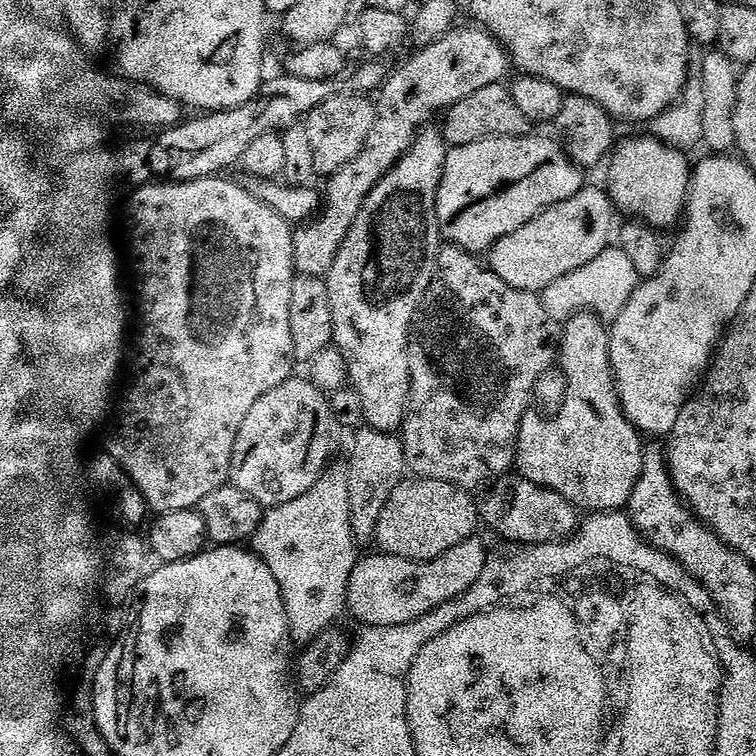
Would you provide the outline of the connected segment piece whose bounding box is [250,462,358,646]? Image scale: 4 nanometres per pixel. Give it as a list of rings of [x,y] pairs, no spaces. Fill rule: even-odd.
[[[344,462],[335,464],[320,475],[320,481],[310,490],[306,490],[302,498],[294,498],[294,502],[282,502],[267,509],[250,541],[251,551],[255,552],[262,562],[266,562],[266,566],[270,566],[270,574],[274,574],[282,590],[292,631],[292,643],[296,646],[314,643],[323,632],[327,632],[337,623],[336,619],[340,615],[345,615],[348,606],[350,574],[358,559],[358,545],[352,532],[348,465]]]

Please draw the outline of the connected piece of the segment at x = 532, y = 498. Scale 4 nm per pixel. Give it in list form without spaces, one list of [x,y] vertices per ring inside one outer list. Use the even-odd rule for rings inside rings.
[[[501,478],[487,489],[488,497],[479,501],[480,519],[489,524],[500,536],[505,536],[512,546],[531,544],[559,544],[575,533],[578,527],[578,509],[562,494],[538,486],[523,478]]]

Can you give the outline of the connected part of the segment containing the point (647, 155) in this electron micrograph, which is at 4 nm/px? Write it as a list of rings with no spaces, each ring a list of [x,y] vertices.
[[[652,134],[636,136],[619,145],[610,157],[612,169],[608,172],[607,191],[612,197],[613,205],[625,212],[625,217],[639,218],[657,230],[665,230],[672,223],[679,221],[685,215],[688,207],[688,194],[692,190],[692,178],[694,175],[693,161],[688,161],[689,153],[672,144],[659,140]]]

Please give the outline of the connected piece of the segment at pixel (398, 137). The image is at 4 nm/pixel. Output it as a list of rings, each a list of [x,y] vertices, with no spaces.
[[[457,26],[442,38],[417,47],[417,52],[401,68],[393,67],[389,71],[384,85],[374,96],[376,117],[366,146],[358,150],[354,162],[346,162],[342,170],[327,177],[328,192],[326,188],[318,215],[301,223],[292,233],[294,262],[299,275],[327,277],[338,258],[338,250],[342,250],[342,242],[346,242],[346,234],[350,234],[352,223],[362,214],[366,198],[370,198],[382,178],[412,149],[421,131],[433,123],[435,112],[443,114],[462,98],[470,98],[477,90],[505,79],[510,69],[508,51],[485,28],[471,27]]]

